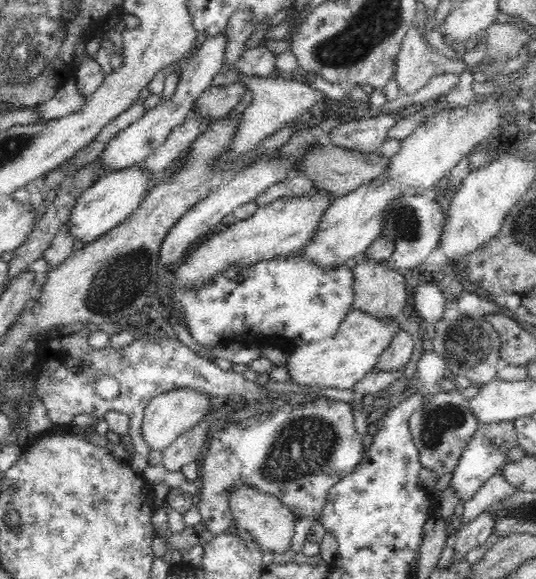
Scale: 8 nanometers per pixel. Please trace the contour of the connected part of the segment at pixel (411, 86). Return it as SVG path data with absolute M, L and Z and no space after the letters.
M416 22L406 33L397 57L395 81L399 90L415 95L432 77L442 77L444 73L464 73L468 65L464 60L454 60L441 54L423 38Z

